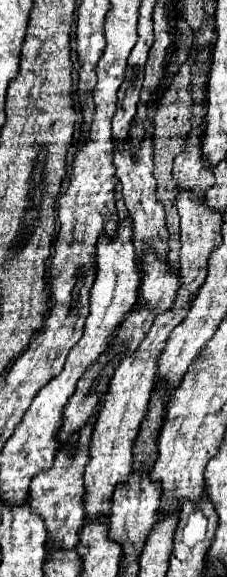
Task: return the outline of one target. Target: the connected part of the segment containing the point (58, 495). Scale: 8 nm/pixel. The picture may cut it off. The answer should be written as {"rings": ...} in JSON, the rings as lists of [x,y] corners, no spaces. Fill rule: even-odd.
{"rings":[[[93,417],[91,423],[81,429],[83,433],[79,435],[79,445],[77,445],[75,455],[71,455],[71,447],[59,449],[53,467],[49,471],[39,473],[31,481],[29,505],[31,505],[31,511],[35,511],[35,515],[41,515],[41,519],[45,521],[47,549],[51,549],[51,545],[63,545],[63,549],[75,549],[79,545],[79,529],[85,525],[83,469],[85,469],[85,465],[89,461],[89,441],[91,441],[91,429],[93,429],[95,419],[97,417]]]}

